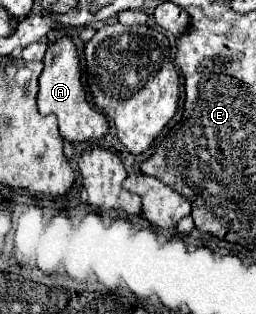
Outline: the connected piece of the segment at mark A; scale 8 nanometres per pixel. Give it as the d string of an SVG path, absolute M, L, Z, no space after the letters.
M62 35L58 41L50 43L44 55L44 71L40 73L38 85L40 85L38 97L36 97L38 111L42 115L52 113L58 117L58 127L60 127L60 135L64 137L64 141L70 141L74 145L88 143L88 141L96 143L98 139L106 135L108 131L106 117L86 101L86 91L80 81L80 61L78 61L78 53L70 37Z

